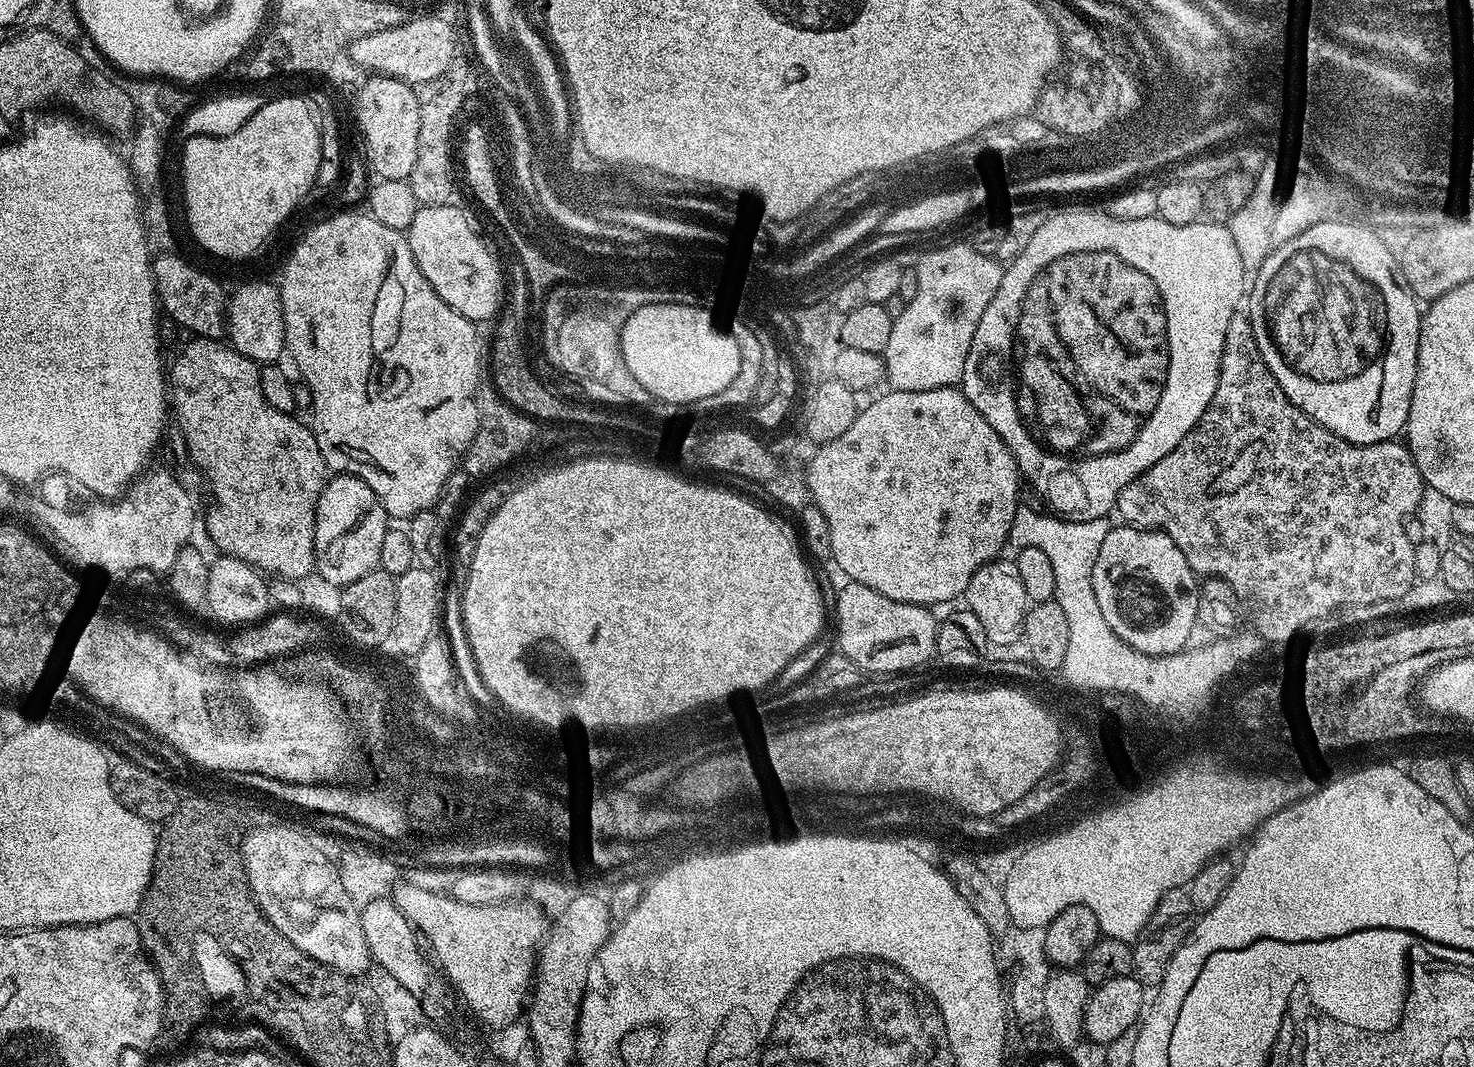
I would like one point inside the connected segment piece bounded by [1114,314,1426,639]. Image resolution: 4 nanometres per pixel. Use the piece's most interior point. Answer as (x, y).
(1298, 520)

